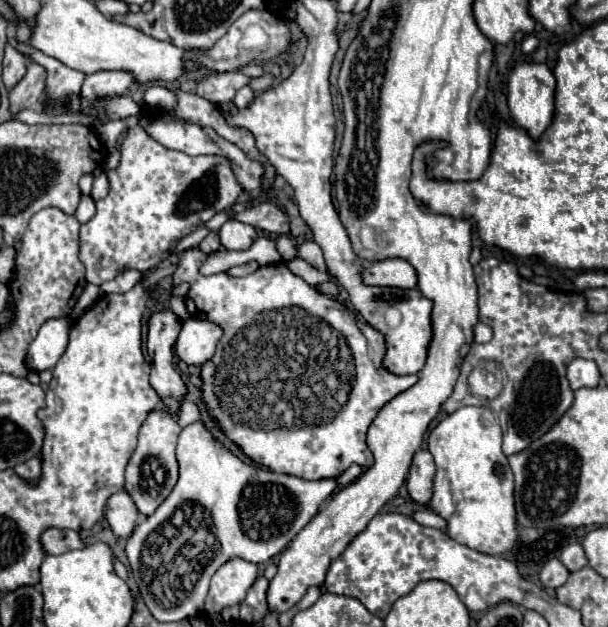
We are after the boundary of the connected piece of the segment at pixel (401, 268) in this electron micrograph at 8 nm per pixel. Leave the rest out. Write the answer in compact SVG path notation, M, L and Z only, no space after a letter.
M385 259L367 263L363 269L363 283L365 285L387 285L387 287L401 287L413 289L417 287L417 273L415 269L403 259Z

